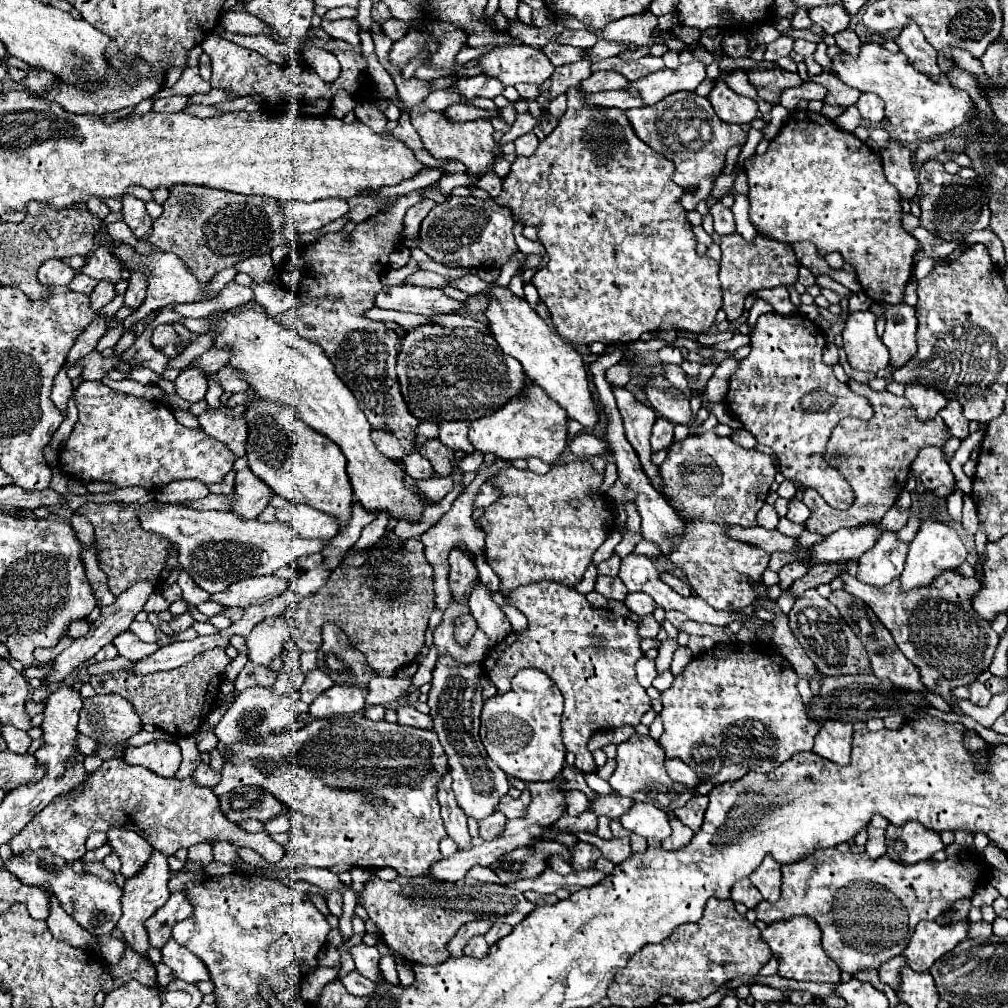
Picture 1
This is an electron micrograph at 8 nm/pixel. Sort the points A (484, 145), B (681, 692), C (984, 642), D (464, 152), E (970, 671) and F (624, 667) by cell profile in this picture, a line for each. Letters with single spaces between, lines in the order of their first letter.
A D
B
C E
F

